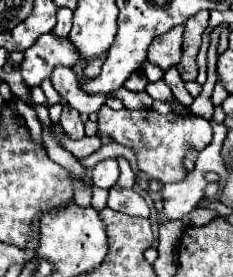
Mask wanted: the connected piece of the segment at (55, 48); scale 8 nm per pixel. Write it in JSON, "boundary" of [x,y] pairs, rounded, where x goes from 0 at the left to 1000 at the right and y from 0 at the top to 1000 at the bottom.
{"boundary":[[[210,116],[185,123],[124,181],[107,181],[107,217],[90,224],[82,260],[116,318],[142,318],[176,310],[193,282],[219,282],[236,238],[262,231],[313,245],[330,217],[330,173],[296,159],[296,137],[227,130],[227,116]]]}

